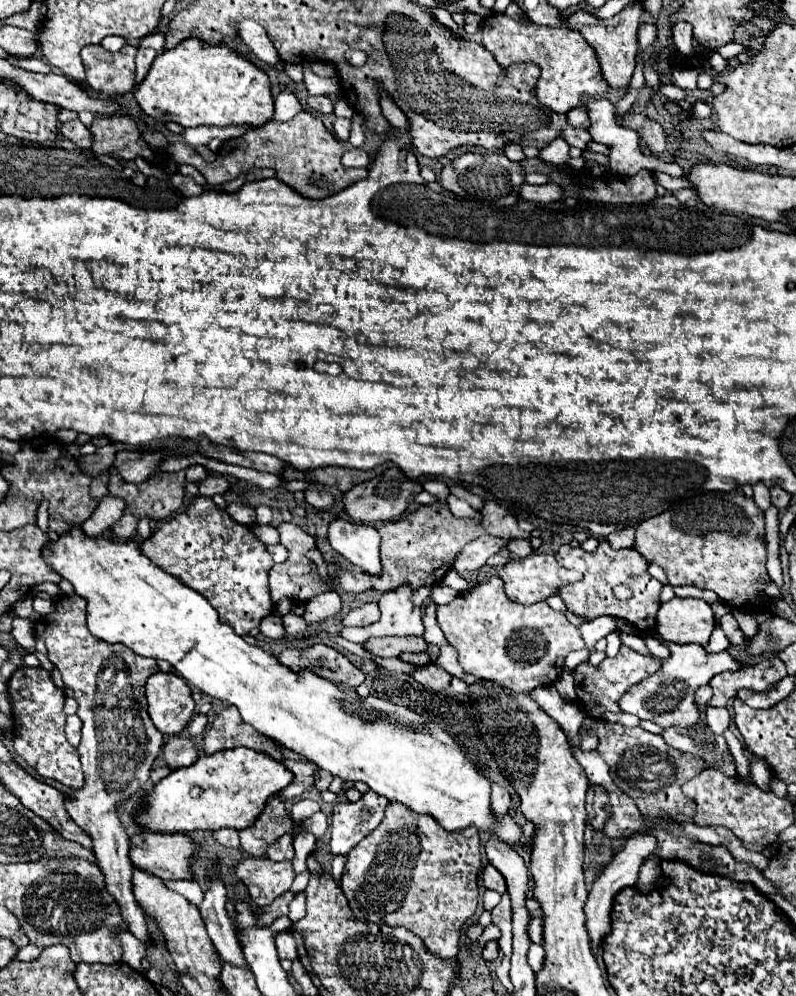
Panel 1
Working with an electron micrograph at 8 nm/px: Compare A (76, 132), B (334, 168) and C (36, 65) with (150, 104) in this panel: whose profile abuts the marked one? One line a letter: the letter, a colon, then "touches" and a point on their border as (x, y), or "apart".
A: apart
B: touches (261, 125)
C: apart

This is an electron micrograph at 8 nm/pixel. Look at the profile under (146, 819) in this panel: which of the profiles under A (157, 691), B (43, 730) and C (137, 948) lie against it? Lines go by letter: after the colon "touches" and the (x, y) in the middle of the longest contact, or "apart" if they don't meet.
A: apart
B: apart
C: apart

